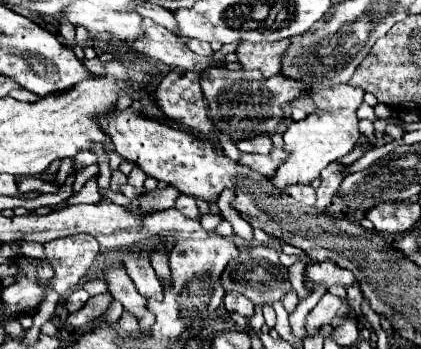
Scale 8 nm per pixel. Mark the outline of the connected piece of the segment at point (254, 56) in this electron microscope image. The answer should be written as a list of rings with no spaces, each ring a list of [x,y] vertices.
[[[282,39],[276,43],[240,41],[234,53],[238,55],[238,63],[242,65],[242,69],[246,69],[246,71],[258,69],[268,79],[268,77],[280,73],[280,59],[282,59],[284,51],[288,49],[288,43],[290,43],[290,39]]]

